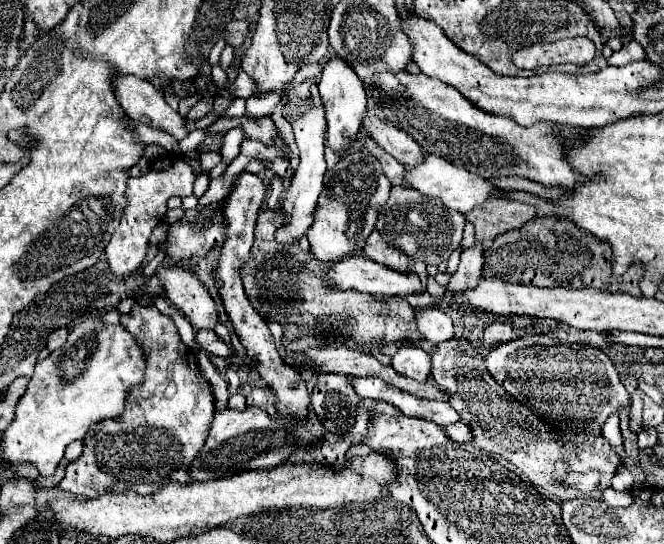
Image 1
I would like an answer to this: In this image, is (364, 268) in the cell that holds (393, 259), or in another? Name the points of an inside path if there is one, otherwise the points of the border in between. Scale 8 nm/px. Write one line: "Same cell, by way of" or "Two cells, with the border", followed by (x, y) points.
Two cells, with the border (362, 254), (373, 260), (373, 262), (386, 266), (388, 269), (402, 272), (403, 274), (416, 274), (420, 278), (421, 283), (420, 291), (416, 294)

